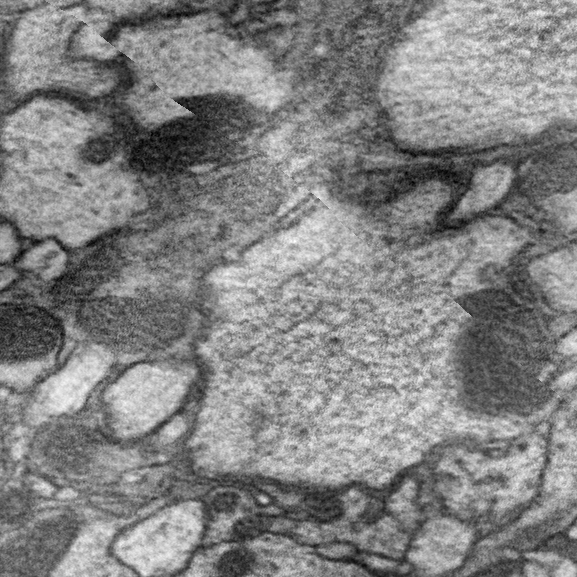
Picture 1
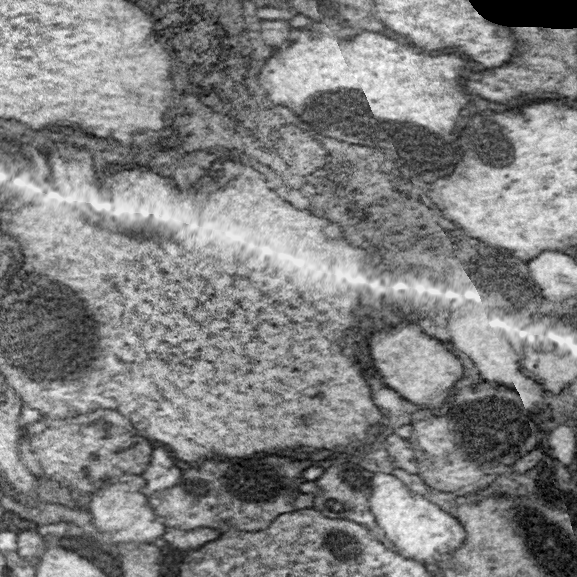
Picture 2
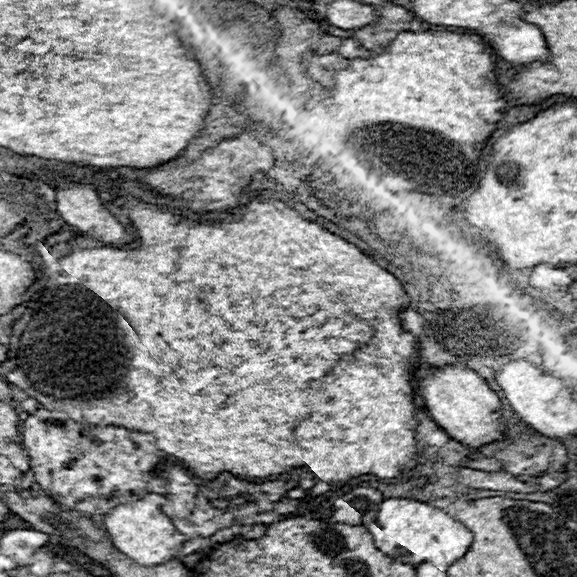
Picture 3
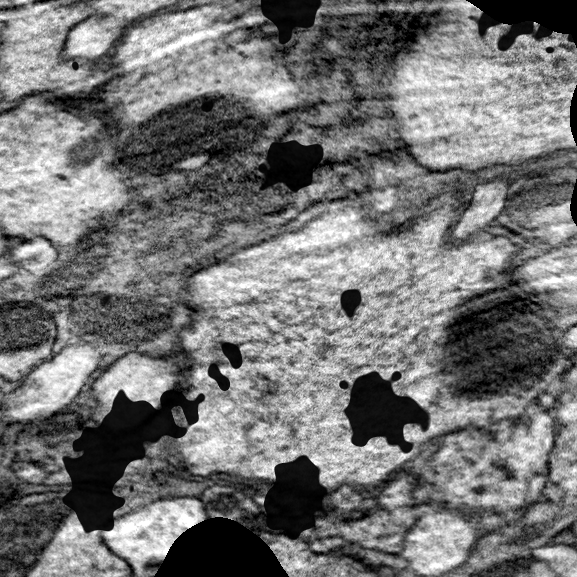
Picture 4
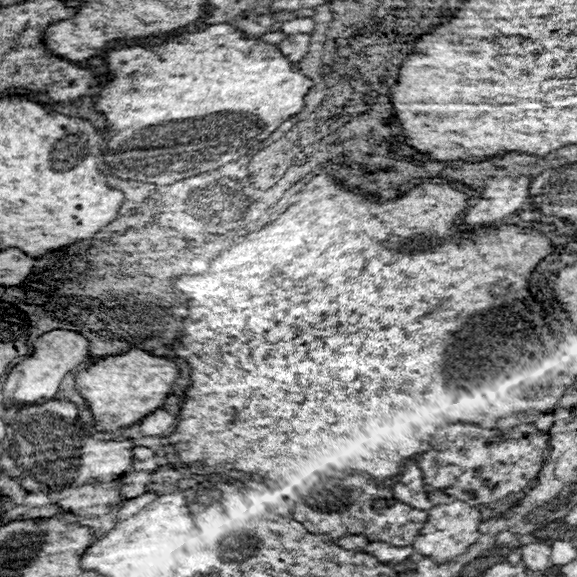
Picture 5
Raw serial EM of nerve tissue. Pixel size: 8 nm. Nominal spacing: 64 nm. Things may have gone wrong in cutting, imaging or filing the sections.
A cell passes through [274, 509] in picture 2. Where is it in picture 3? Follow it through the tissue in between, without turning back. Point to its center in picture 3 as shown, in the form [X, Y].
[215, 509]

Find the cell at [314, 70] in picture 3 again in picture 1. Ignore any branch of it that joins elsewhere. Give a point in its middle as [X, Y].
[281, 39]

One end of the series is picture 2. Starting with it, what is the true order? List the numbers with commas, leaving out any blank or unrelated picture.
2, 5, 1, 4, 3

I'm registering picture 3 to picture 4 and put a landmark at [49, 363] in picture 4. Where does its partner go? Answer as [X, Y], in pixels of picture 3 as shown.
[545, 376]

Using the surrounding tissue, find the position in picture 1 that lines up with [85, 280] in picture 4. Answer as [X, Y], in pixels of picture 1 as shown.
[94, 284]

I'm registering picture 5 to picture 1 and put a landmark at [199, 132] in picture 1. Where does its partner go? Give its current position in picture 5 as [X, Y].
[170, 141]

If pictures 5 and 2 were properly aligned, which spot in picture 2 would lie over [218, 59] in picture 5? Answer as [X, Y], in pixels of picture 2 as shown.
[372, 67]

